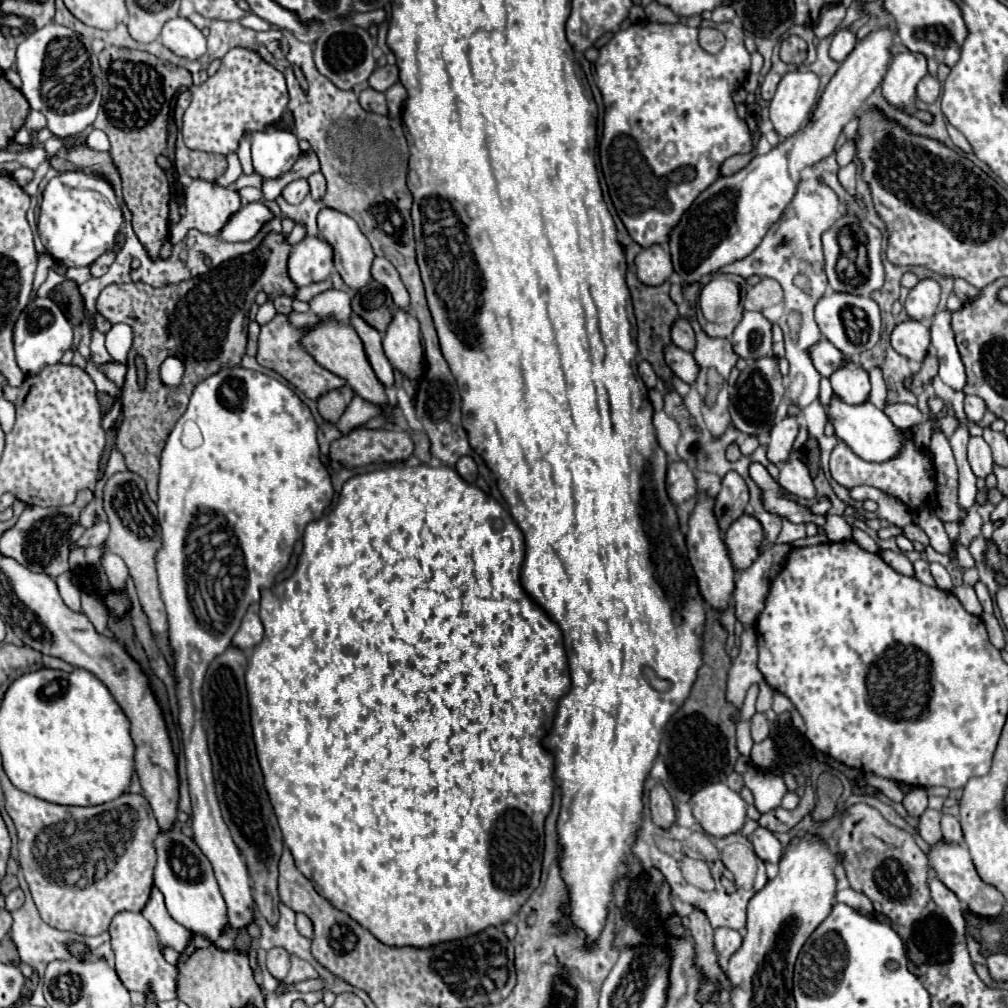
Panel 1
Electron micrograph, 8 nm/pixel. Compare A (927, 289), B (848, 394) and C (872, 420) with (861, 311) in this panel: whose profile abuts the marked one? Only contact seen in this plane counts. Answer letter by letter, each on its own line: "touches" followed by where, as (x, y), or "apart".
A: apart
B: touches (851, 355)
C: apart

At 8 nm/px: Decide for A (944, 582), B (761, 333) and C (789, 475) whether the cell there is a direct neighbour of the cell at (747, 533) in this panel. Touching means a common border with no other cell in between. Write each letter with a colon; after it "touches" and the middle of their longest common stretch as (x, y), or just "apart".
A: apart
B: apart
C: apart

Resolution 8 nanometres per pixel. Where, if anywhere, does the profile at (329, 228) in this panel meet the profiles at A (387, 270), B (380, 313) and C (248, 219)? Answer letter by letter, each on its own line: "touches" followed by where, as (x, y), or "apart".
A: touches (370, 267)
B: touches (362, 287)
C: apart

